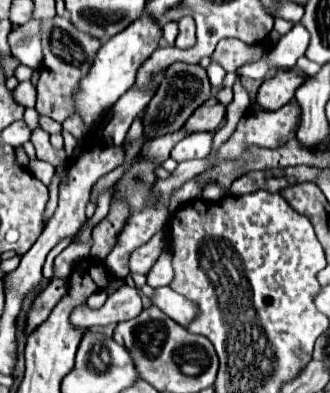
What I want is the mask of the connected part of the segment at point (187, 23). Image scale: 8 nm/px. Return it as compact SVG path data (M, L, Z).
M183 17L179 21L179 35L175 41L175 47L189 49L195 45L195 21L191 17Z

